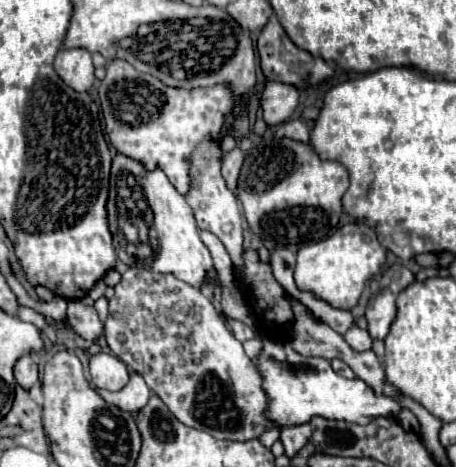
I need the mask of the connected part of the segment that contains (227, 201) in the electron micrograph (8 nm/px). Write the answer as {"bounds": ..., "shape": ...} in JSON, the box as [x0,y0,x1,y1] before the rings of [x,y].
{"bounds":[185,144,245,274],"shape":[[[201,144],[201,148],[197,148],[197,152],[193,152],[193,188],[185,194],[185,200],[189,202],[189,206],[195,212],[195,220],[197,226],[201,230],[209,230],[213,232],[223,246],[227,248],[233,264],[235,264],[235,272],[241,274],[245,268],[243,262],[243,252],[241,252],[241,244],[243,244],[243,212],[241,206],[235,198],[233,192],[229,192],[223,176],[221,176],[221,146],[219,144]]]}

